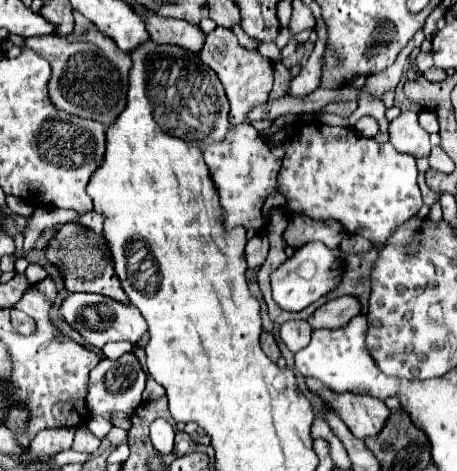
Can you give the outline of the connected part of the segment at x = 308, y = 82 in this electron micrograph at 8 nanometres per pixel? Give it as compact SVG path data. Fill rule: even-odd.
M323 18L316 20L315 31L318 36L315 49L313 49L307 65L291 81L291 89L287 93L289 97L305 97L305 95L309 95L311 91L315 91L319 87L319 79L321 79L321 57L323 57L327 40L327 27Z

